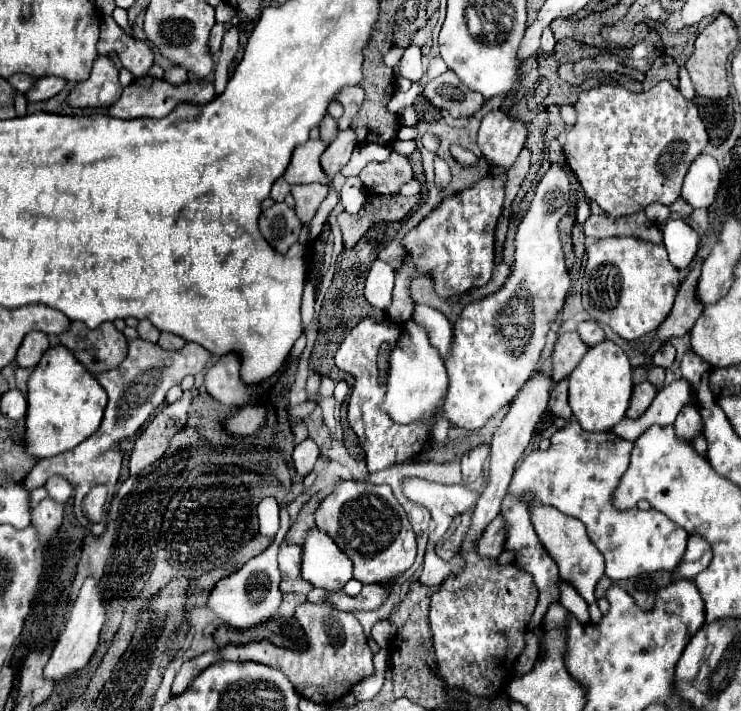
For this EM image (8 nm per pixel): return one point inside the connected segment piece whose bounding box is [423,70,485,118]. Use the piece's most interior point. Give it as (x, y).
(446, 92)

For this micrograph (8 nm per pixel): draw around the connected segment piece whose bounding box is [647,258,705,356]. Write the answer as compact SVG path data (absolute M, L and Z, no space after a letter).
M699 258L699 262L691 268L691 272L687 274L687 278L681 282L681 288L677 292L675 304L671 314L665 318L665 322L659 326L657 330L657 340L651 344L651 348L647 350L649 356L653 356L653 352L667 340L673 336L683 336L687 332L691 332L691 328L695 326L697 318L703 314L705 304L695 298L695 290L697 290L697 278L701 276L701 266L703 266L703 258Z

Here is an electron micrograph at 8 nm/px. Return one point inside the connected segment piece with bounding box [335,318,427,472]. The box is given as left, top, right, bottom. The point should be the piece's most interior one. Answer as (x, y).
(385, 443)

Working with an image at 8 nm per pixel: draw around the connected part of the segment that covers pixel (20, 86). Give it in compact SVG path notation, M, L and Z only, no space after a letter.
M13 74L13 76L9 78L9 82L13 84L15 90L19 90L19 92L25 94L25 92L29 90L29 86L33 86L35 78L29 78L29 74Z

